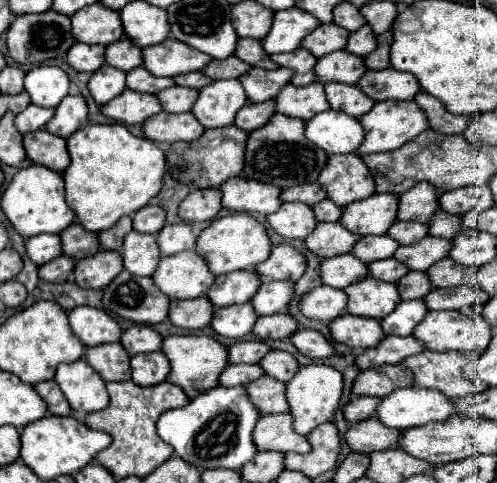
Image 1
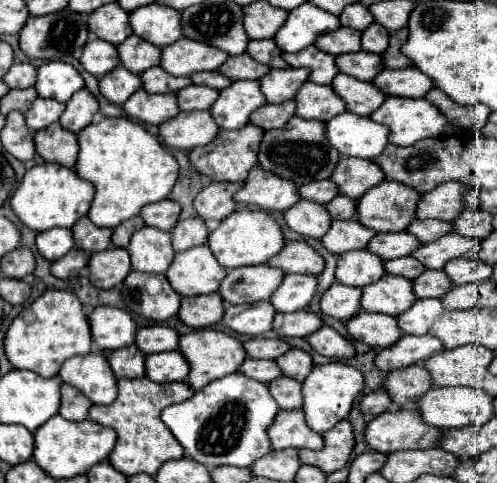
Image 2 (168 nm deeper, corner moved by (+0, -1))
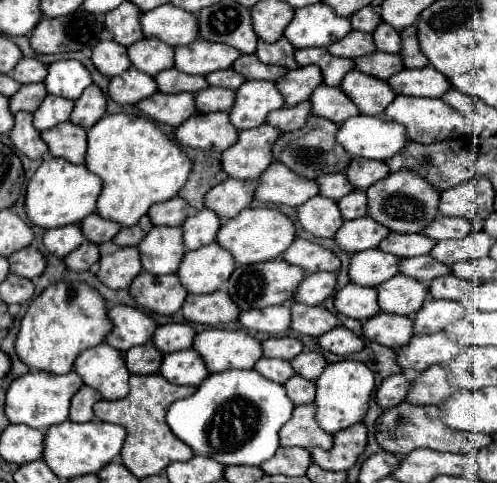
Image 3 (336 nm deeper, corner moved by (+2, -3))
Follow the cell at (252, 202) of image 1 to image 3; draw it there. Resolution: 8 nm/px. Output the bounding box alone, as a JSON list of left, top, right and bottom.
[256,163,318,207]

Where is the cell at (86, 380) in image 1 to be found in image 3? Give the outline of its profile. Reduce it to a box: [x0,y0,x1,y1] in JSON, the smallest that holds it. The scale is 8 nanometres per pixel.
[74,343,130,399]

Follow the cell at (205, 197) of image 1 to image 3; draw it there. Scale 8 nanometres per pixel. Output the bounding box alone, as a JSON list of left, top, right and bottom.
[206,179,258,219]

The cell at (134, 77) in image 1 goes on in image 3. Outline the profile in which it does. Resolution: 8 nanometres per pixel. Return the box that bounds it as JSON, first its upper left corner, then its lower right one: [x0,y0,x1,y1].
[154,69,208,93]

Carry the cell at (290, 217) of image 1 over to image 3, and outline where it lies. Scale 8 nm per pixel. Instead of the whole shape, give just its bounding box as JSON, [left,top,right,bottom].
[298,195,344,237]

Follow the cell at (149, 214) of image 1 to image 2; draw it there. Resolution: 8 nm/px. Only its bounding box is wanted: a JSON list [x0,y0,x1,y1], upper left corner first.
[140,199,180,231]

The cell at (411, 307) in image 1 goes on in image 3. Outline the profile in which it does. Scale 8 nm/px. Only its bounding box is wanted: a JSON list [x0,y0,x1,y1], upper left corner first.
[414,299,466,333]

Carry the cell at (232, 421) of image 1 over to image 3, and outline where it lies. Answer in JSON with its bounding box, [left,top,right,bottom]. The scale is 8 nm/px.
[166,369,294,465]

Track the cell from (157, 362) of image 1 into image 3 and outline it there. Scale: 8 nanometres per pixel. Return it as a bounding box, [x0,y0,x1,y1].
[160,349,208,387]

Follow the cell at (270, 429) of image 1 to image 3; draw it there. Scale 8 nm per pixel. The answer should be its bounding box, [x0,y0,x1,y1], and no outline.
[280,405,334,449]

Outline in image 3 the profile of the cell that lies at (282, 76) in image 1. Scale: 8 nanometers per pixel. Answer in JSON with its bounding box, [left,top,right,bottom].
[276,65,322,107]

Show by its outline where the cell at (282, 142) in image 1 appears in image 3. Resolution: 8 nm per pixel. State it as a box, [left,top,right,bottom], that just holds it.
[272,117,350,179]

